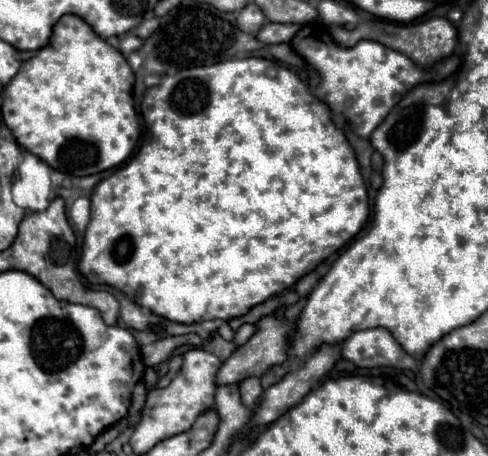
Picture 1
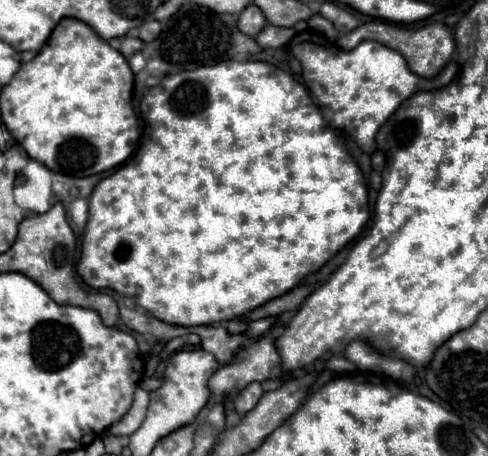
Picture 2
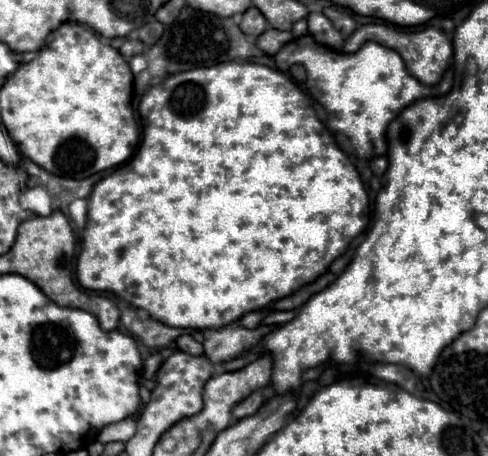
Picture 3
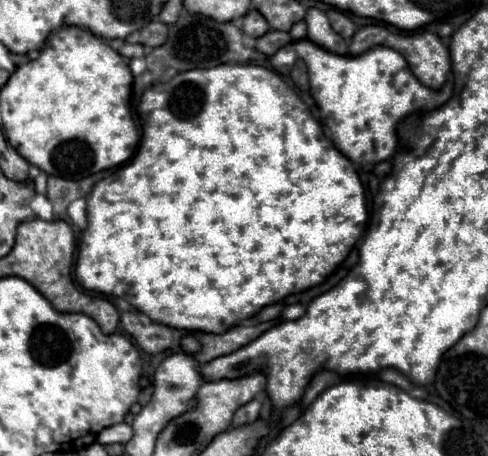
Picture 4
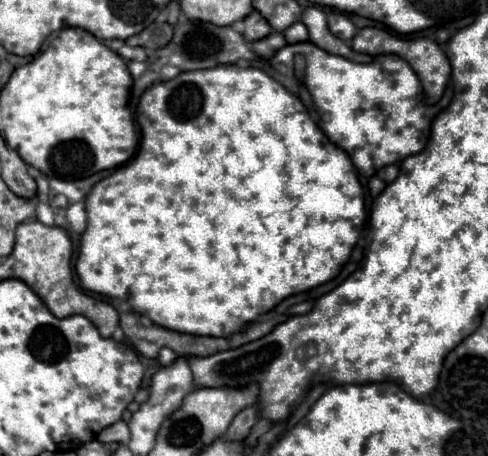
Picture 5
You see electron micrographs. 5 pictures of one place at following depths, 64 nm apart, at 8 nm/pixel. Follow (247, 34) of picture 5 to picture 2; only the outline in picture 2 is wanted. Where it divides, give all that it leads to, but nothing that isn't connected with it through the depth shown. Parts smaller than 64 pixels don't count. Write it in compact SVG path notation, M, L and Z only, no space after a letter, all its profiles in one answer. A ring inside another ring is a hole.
M250 4L248 8L244 8L244 12L240 14L240 18L238 18L238 28L240 28L240 32L244 32L244 34L248 34L248 36L256 36L262 28L266 26L266 18L264 18L264 14L260 12L260 8L256 8L254 4Z

